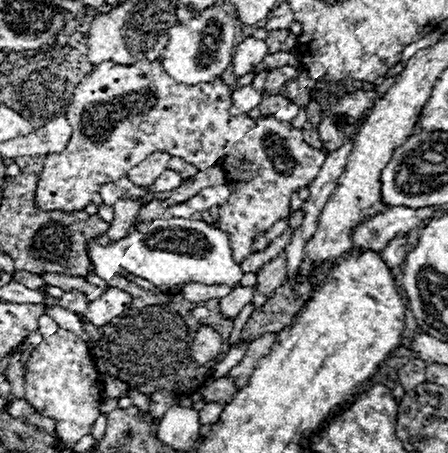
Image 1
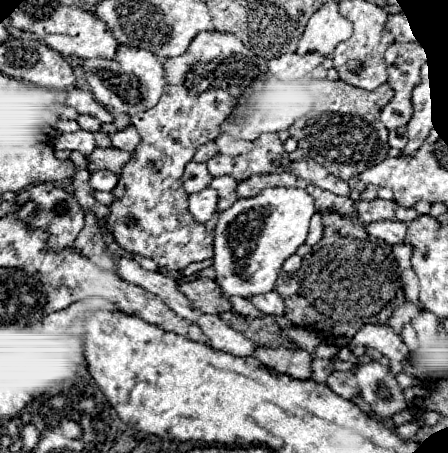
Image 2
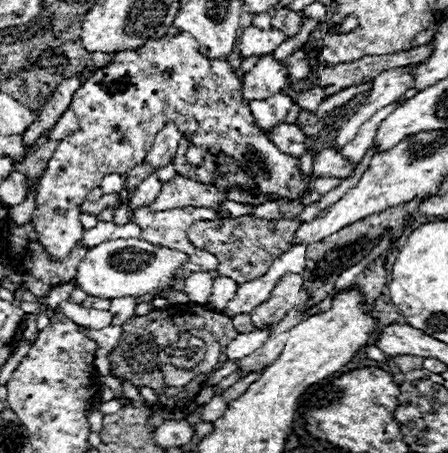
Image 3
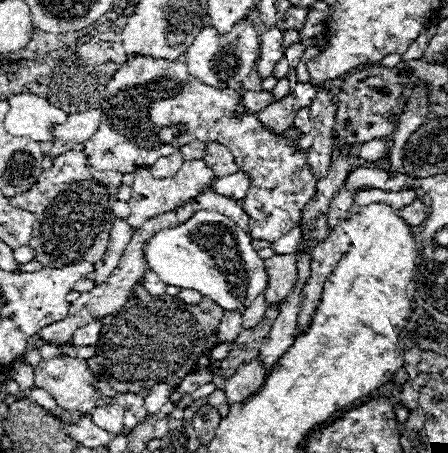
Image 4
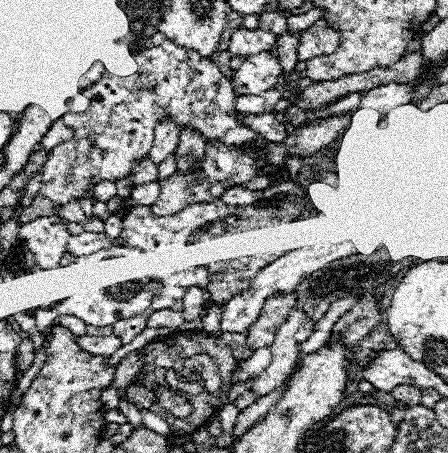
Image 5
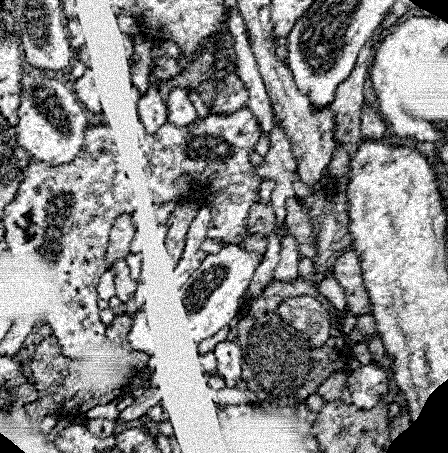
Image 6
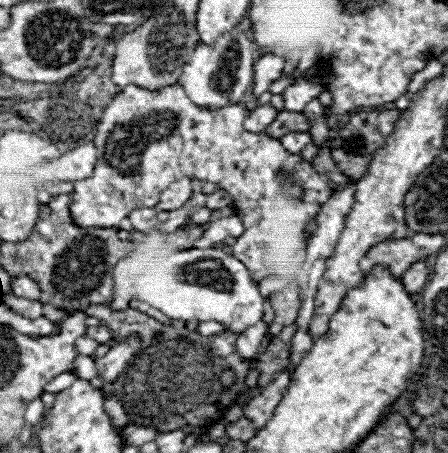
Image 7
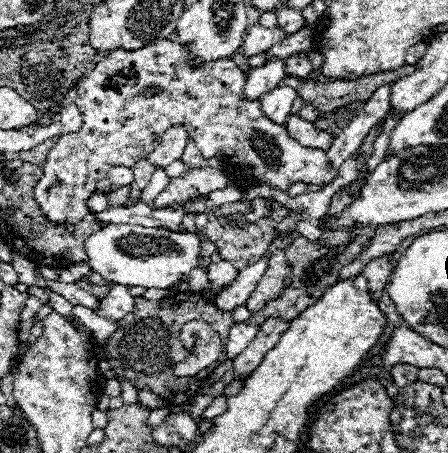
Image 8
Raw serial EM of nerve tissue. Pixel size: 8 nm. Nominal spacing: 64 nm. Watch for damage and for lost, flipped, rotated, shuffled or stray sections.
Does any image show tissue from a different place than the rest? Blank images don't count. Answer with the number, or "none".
none

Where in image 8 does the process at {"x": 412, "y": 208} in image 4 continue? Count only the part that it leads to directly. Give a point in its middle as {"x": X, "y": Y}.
{"x": 379, "y": 270}

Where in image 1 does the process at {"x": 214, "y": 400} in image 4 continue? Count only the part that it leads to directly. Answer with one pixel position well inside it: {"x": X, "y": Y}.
{"x": 221, "y": 392}

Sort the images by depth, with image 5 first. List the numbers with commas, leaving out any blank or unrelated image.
5, 3, 8, 6, 1, 7, 2, 4

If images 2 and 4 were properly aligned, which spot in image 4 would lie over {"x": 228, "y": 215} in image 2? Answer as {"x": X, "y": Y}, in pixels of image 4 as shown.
{"x": 215, "y": 216}

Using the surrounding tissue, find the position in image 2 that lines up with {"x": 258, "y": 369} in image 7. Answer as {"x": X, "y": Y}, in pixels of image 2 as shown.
{"x": 268, "y": 325}

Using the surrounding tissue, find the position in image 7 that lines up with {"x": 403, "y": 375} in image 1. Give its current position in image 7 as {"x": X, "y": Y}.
{"x": 420, "y": 398}

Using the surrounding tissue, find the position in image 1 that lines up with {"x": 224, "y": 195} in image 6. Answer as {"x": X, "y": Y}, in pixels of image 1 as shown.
{"x": 253, "y": 193}

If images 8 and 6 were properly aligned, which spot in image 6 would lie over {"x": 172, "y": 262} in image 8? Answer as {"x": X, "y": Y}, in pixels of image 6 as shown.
{"x": 219, "y": 287}

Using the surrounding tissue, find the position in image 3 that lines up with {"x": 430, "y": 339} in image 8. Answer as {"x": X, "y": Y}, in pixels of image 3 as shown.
{"x": 431, "y": 336}

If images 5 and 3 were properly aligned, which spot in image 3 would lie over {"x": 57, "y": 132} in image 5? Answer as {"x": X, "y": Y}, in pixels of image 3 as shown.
{"x": 69, "y": 119}

